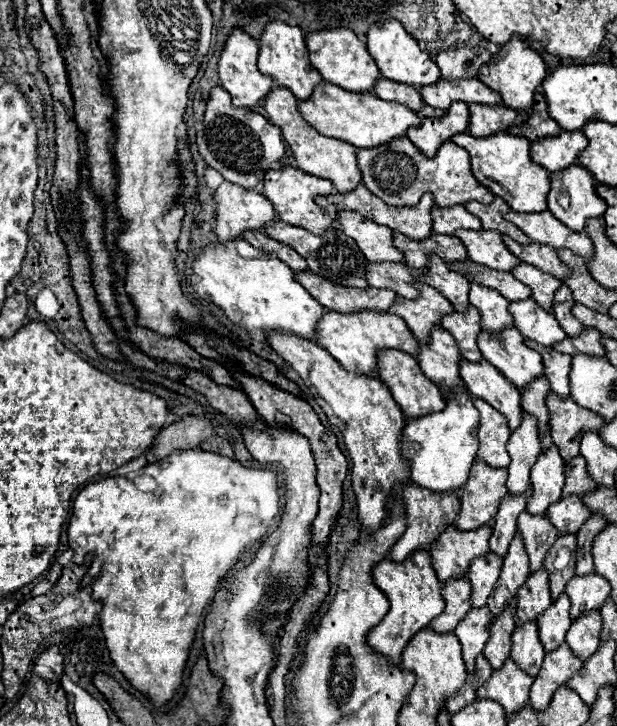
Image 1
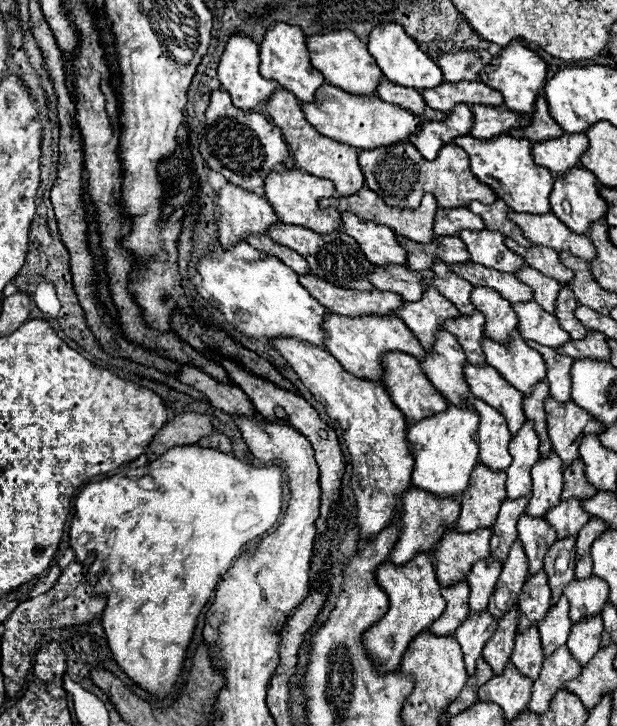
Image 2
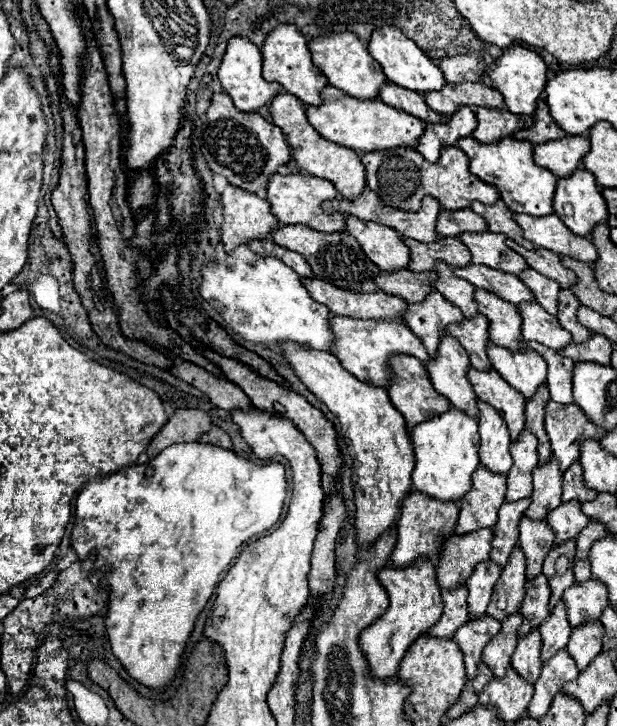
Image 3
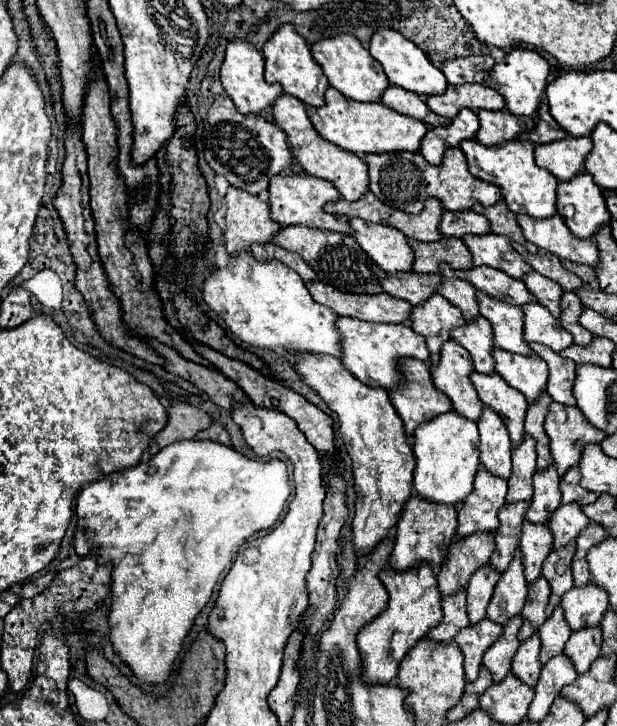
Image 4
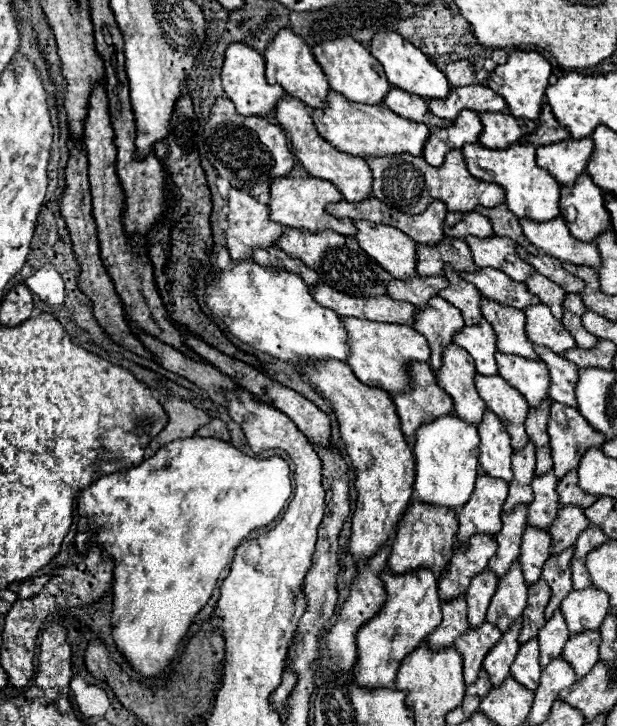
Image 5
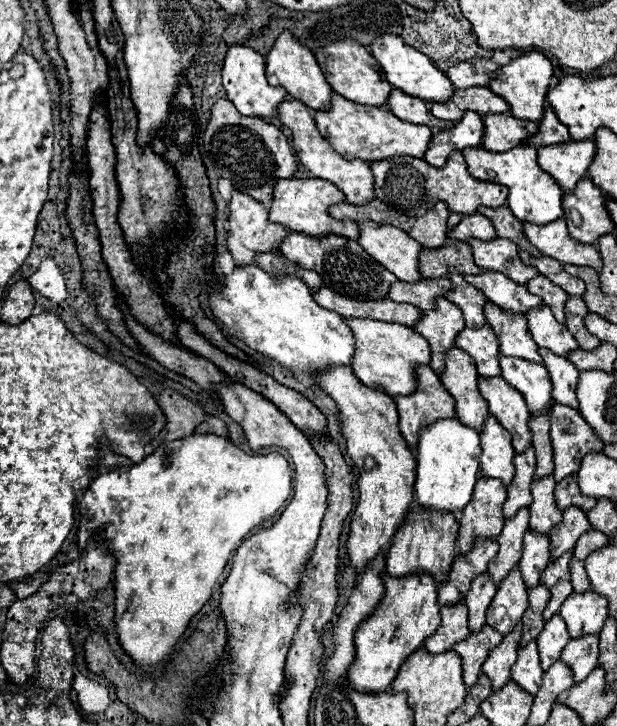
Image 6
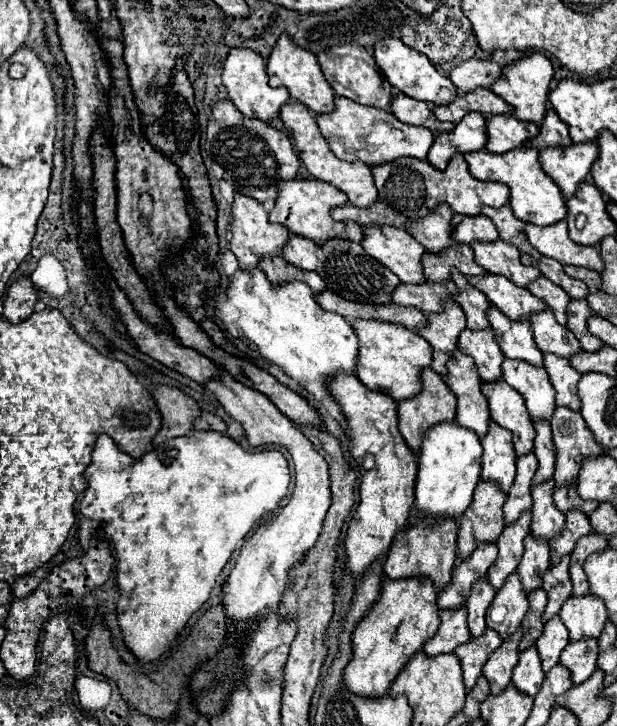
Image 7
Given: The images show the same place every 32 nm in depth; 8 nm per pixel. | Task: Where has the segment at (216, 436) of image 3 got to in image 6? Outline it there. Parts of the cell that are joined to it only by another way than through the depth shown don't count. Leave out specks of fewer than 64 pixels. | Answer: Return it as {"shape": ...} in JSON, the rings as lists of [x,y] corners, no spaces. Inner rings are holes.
{"shape":[[[206,414],[206,424],[200,424],[200,426],[196,428],[196,432],[202,432],[202,434],[218,434],[218,436],[228,438],[226,424],[224,424],[220,418],[210,416],[210,414]]]}

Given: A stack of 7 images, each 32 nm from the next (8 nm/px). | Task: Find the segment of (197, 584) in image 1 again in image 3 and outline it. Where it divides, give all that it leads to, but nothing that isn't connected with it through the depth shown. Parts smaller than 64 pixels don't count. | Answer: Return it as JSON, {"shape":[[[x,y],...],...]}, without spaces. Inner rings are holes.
{"shape":[[[182,442],[182,444],[172,444],[164,448],[154,460],[142,466],[132,466],[126,472],[112,474],[114,480],[102,480],[102,482],[92,482],[84,486],[84,490],[76,498],[76,526],[72,532],[72,548],[78,552],[78,556],[84,560],[90,556],[90,548],[96,548],[96,560],[98,564],[110,566],[110,574],[106,578],[106,588],[110,590],[110,606],[106,612],[106,628],[108,628],[108,638],[112,644],[114,656],[122,662],[122,666],[128,670],[132,678],[142,682],[148,688],[166,688],[178,668],[180,668],[180,656],[184,652],[184,646],[188,642],[188,636],[194,628],[194,622],[202,608],[208,604],[208,600],[214,594],[214,586],[220,582],[220,574],[226,572],[234,558],[240,554],[240,546],[248,542],[248,538],[272,528],[280,512],[284,508],[284,500],[288,496],[288,480],[286,480],[286,468],[280,462],[270,462],[270,464],[254,464],[242,456],[238,456],[232,450],[214,446],[214,444],[202,444],[202,442]],[[144,480],[150,480],[148,484],[142,484]]]}

